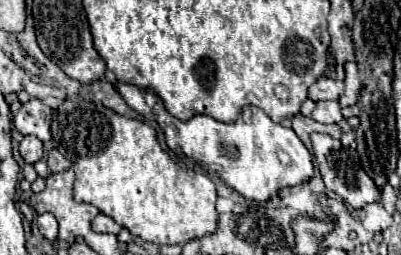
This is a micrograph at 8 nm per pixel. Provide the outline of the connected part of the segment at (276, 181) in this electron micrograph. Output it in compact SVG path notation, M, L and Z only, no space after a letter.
M116 83L116 89L126 103L146 119L156 121L164 129L166 145L176 155L192 159L204 171L214 171L228 187L250 201L270 201L284 187L306 183L314 177L312 155L298 135L280 123L274 123L262 109L248 105L242 109L236 123L220 123L208 115L196 115L190 121L180 121L166 111L160 97L152 89L140 89L126 83Z

